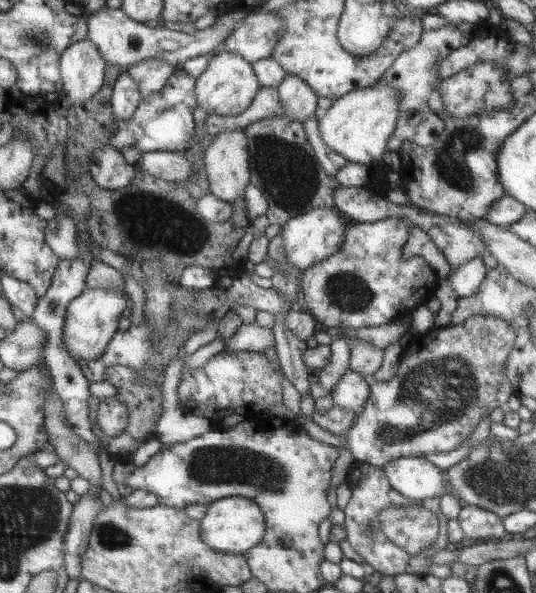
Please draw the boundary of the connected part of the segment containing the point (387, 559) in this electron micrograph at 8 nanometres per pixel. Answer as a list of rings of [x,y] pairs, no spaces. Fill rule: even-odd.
[[[355,461],[347,474],[346,483],[351,489],[351,497],[347,504],[345,513],[344,527],[347,531],[347,541],[352,548],[364,558],[365,562],[371,565],[375,570],[382,575],[396,576],[399,574],[421,574],[426,572],[428,565],[432,566],[434,562],[431,560],[432,555],[436,552],[446,549],[449,544],[448,537],[448,521],[449,518],[442,512],[440,508],[440,499],[438,497],[426,498],[423,501],[415,501],[400,494],[394,490],[386,477],[385,470],[382,467],[371,466],[361,461]],[[394,506],[419,506],[427,507],[437,513],[439,517],[439,536],[436,541],[420,551],[416,555],[411,555],[406,550],[396,546],[388,541],[387,536],[382,533],[380,529],[380,520],[378,520],[378,513],[388,507]]]

